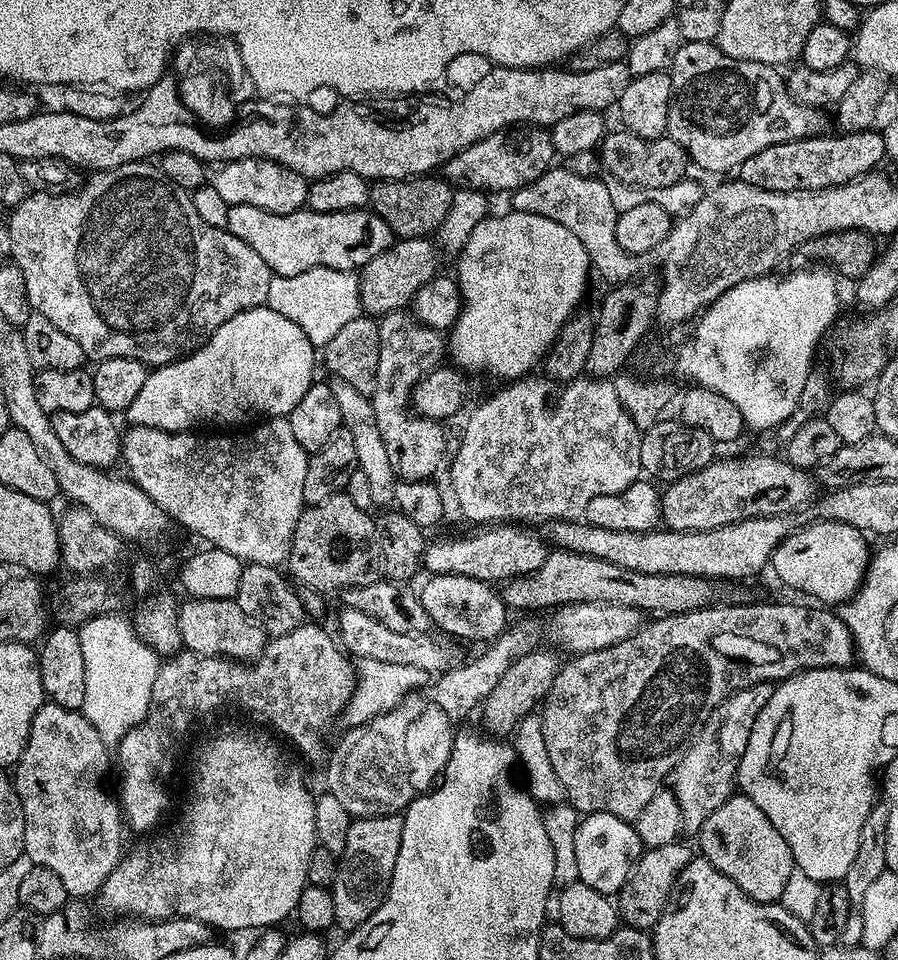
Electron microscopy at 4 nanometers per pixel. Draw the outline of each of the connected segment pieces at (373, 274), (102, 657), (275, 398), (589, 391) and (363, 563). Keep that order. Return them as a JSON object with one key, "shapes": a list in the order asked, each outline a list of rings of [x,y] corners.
{"shapes":[[[[428,238],[397,239],[389,248],[382,250],[378,258],[370,258],[370,262],[366,262],[366,266],[359,269],[360,306],[367,315],[379,318],[407,309],[418,290],[436,277],[436,248],[432,242]]],[[[120,614],[92,617],[78,628],[82,642],[82,658],[86,658],[86,698],[83,713],[85,718],[98,730],[105,744],[115,746],[129,730],[136,728],[146,718],[152,701],[154,678],[162,660],[146,641],[136,633],[131,619],[123,620]]],[[[270,307],[251,308],[245,312],[234,314],[234,318],[230,318],[222,326],[218,326],[218,330],[208,337],[208,341],[204,343],[195,352],[189,352],[187,356],[180,357],[173,364],[161,364],[153,367],[148,373],[146,383],[142,386],[141,392],[135,396],[134,402],[130,402],[126,419],[132,426],[150,426],[158,430],[166,430],[167,432],[191,432],[199,429],[199,424],[213,424],[213,429],[228,430],[231,424],[244,424],[259,421],[261,418],[271,418],[273,416],[283,416],[287,418],[294,410],[294,406],[298,406],[298,401],[304,397],[306,390],[310,390],[310,386],[314,383],[312,376],[316,372],[316,364],[318,368],[318,352],[310,342],[310,338],[306,338],[306,334],[302,334],[302,330],[298,326],[294,326],[294,322],[290,322],[290,318],[278,314]]],[[[529,374],[519,380],[505,383],[501,392],[493,394],[489,400],[484,400],[468,416],[464,424],[464,433],[460,436],[460,445],[456,448],[456,457],[452,460],[452,469],[448,476],[452,479],[452,496],[460,507],[460,512],[468,520],[473,520],[476,526],[495,526],[501,522],[532,522],[528,520],[580,520],[583,517],[586,506],[590,506],[593,498],[602,494],[618,494],[629,488],[635,480],[641,479],[640,467],[640,438],[641,429],[634,426],[630,414],[622,406],[622,402],[616,393],[616,385],[611,379],[597,380],[595,378],[581,378],[569,380],[563,385],[560,397],[552,404],[552,388],[543,375]]],[[[347,494],[307,505],[294,526],[294,538],[286,561],[291,579],[301,580],[305,589],[321,594],[329,594],[335,588],[366,586],[366,582],[381,579],[376,522],[368,515],[365,509],[354,506]]]]}

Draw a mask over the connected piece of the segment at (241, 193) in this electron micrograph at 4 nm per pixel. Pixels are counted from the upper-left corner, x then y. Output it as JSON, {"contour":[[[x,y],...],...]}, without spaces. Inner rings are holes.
{"contour":[[[229,160],[219,165],[215,171],[213,176],[211,173],[210,183],[229,206],[258,206],[258,210],[266,210],[270,214],[294,214],[307,205],[310,183],[308,177],[273,160]]]}

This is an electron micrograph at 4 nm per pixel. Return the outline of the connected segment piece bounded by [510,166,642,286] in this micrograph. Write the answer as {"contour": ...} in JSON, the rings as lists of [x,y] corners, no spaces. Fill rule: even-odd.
{"contour":[[[553,166],[542,178],[530,182],[526,186],[511,193],[511,211],[526,214],[542,214],[542,218],[550,218],[558,222],[558,226],[566,226],[570,234],[582,242],[588,255],[588,263],[609,285],[615,286],[629,278],[635,277],[642,264],[641,257],[631,256],[622,246],[618,246],[616,237],[617,212],[614,202],[610,202],[610,190],[603,179],[595,180],[592,176],[583,176],[580,172],[571,172],[568,168]]]}

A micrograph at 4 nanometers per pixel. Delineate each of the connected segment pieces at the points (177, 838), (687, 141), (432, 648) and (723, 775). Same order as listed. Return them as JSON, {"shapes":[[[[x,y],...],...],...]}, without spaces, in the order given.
{"shapes":[[[[220,732],[205,742],[204,749],[197,754],[196,765],[192,768],[192,789],[188,792],[188,805],[185,806],[184,813],[177,818],[169,836],[149,835],[141,839],[144,841],[132,853],[129,851],[121,859],[118,867],[112,871],[110,878],[106,878],[98,893],[98,901],[100,900],[101,906],[106,911],[121,912],[124,918],[144,920],[169,920],[173,916],[186,916],[206,922],[210,928],[217,931],[270,928],[279,925],[278,922],[295,911],[298,897],[308,881],[310,855],[318,846],[314,830],[316,796],[304,785],[304,772],[296,765],[297,757],[279,739],[271,740],[267,736],[269,733],[264,732]]],[[[684,42],[681,43],[678,54],[674,54],[670,75],[672,77],[672,105],[668,111],[668,131],[666,135],[674,142],[678,142],[678,146],[684,148],[684,153],[688,155],[689,161],[693,165],[696,164],[700,168],[705,168],[708,172],[728,172],[739,169],[742,162],[746,162],[746,158],[754,158],[754,154],[758,154],[758,150],[766,150],[766,146],[774,146],[782,142],[790,142],[791,140],[805,140],[807,136],[815,136],[823,133],[824,128],[824,112],[803,104],[796,99],[791,92],[788,91],[788,85],[783,75],[779,76],[777,69],[771,64],[763,64],[762,62],[750,62],[749,60],[735,60],[721,52],[712,42]]],[[[341,607],[339,611],[340,617],[336,620],[336,628],[340,631],[338,640],[343,651],[353,657],[360,660],[391,662],[394,666],[418,666],[418,670],[422,670],[426,674],[453,667],[451,646],[435,640],[428,632],[402,634],[402,630],[390,630],[386,626],[382,626],[382,622],[378,622],[378,618],[370,618],[370,614],[362,614],[362,610]]],[[[765,682],[749,688],[739,688],[737,692],[727,696],[712,711],[710,718],[704,721],[704,729],[700,731],[691,747],[680,757],[680,762],[676,765],[675,773],[670,780],[670,791],[676,795],[683,827],[687,831],[689,828],[692,834],[699,833],[706,818],[710,818],[710,814],[714,814],[714,810],[718,810],[718,806],[722,806],[722,802],[726,802],[734,794],[734,789],[738,784],[736,772],[740,768],[740,759],[746,750],[746,742],[750,742],[750,730],[754,730],[754,722],[758,722],[758,714],[762,714],[762,706],[770,702],[772,690],[773,685]]]]}

